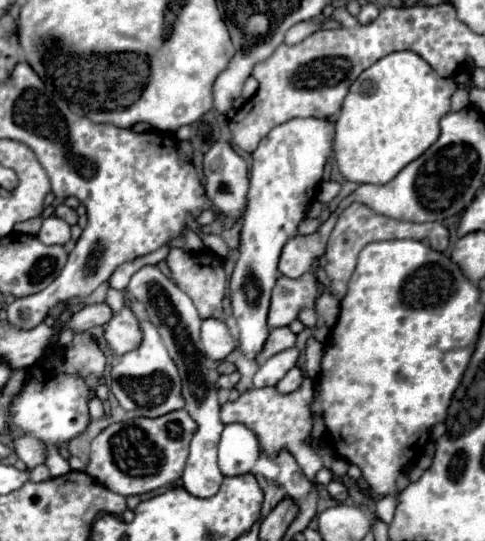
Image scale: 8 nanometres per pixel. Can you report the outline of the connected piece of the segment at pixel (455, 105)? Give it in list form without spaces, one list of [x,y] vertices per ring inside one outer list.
[[[459,88],[459,90],[453,94],[453,98],[451,98],[451,110],[453,110],[453,112],[459,112],[459,110],[463,110],[463,108],[467,108],[467,106],[469,106],[469,92],[463,90],[463,88]]]

